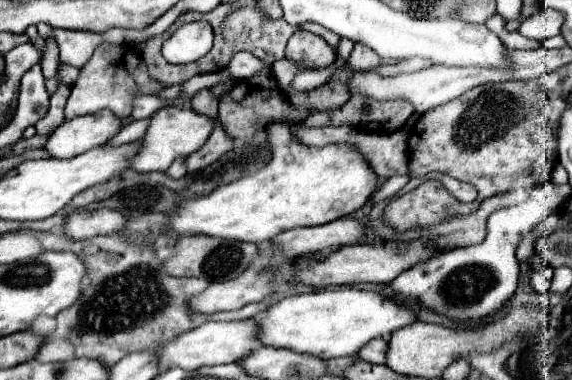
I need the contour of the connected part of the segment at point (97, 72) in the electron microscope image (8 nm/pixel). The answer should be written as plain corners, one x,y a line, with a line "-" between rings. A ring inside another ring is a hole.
105,41
95,49
93,57
85,63
85,67
81,67
79,79
71,87
71,95
65,105
65,119
73,119
79,115
93,115
103,109
109,109
119,119
127,119
131,117
135,97
157,95
161,89
165,89
165,85
151,79
141,53
133,51
127,45
115,45

